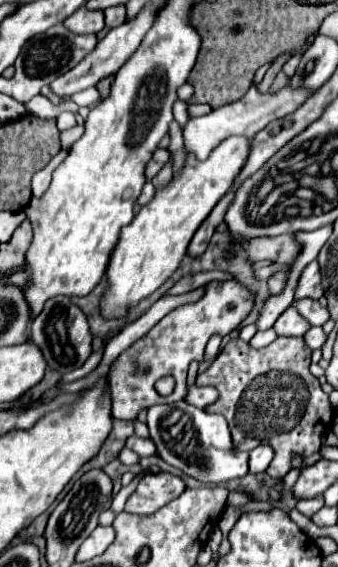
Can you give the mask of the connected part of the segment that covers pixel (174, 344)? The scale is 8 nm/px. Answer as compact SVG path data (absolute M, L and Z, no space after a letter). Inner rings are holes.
M229 279L229 281L213 281L209 285L205 285L207 291L203 295L201 301L193 303L193 305L183 305L175 311L171 311L169 315L165 315L149 333L145 333L139 341L135 341L127 351L123 351L113 367L111 367L111 373L109 373L109 387L113 391L113 417L115 419L121 419L121 421L133 421L137 419L137 415L151 407L151 405L157 405L157 403L167 403L167 405L173 405L181 399L185 399L187 395L187 367L191 361L197 361L201 363L203 361L203 355L205 355L205 345L207 341L213 337L213 335L229 335L233 329L239 329L241 323L249 317L251 309L253 309L253 293L241 285L239 281L235 279ZM161 377L175 377L177 385L175 385L175 391L169 395L169 397L161 397L157 391L155 391L155 381L161 379Z

